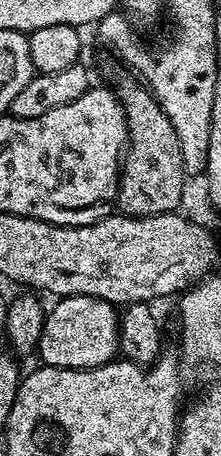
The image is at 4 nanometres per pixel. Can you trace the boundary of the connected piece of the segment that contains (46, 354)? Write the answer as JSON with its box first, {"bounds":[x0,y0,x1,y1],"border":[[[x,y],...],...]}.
{"bounds":[37,297,119,369],"border":[[[64,297],[54,302],[49,312],[43,318],[43,330],[37,350],[38,360],[45,365],[58,369],[92,369],[98,365],[108,365],[116,360],[119,348],[119,313],[116,306],[100,297]]]}

